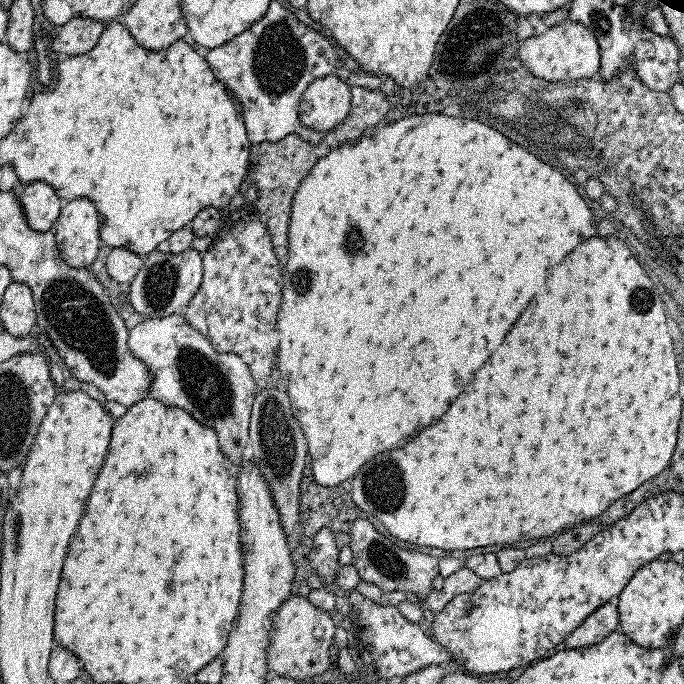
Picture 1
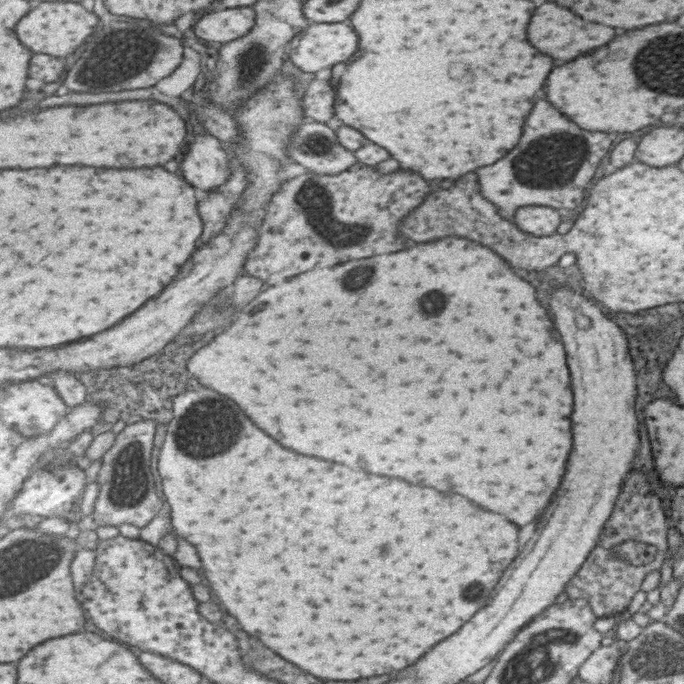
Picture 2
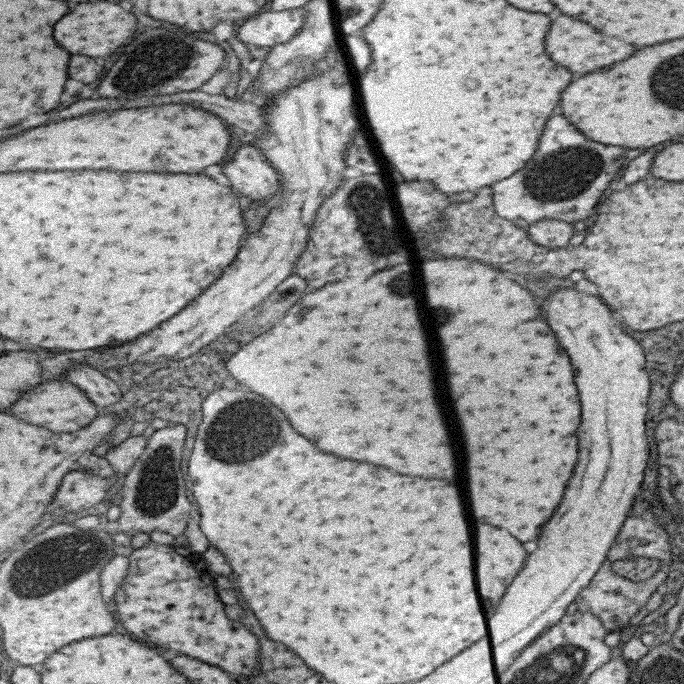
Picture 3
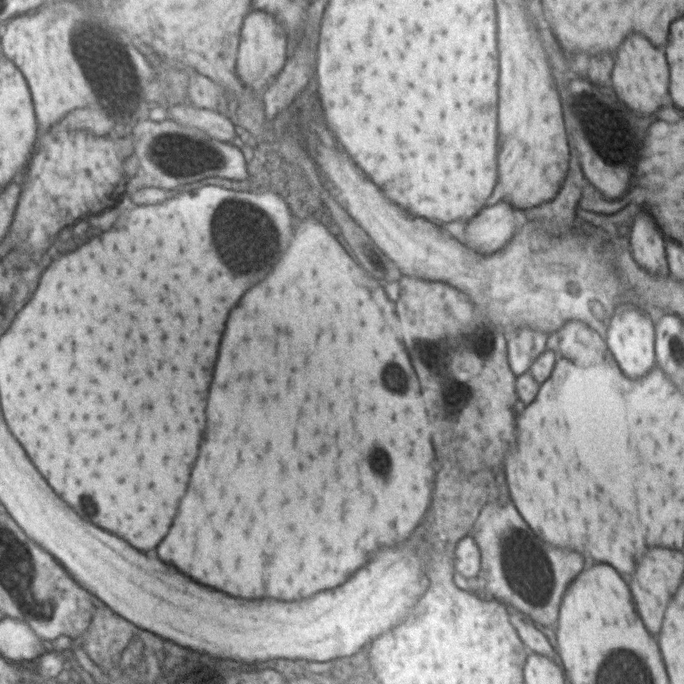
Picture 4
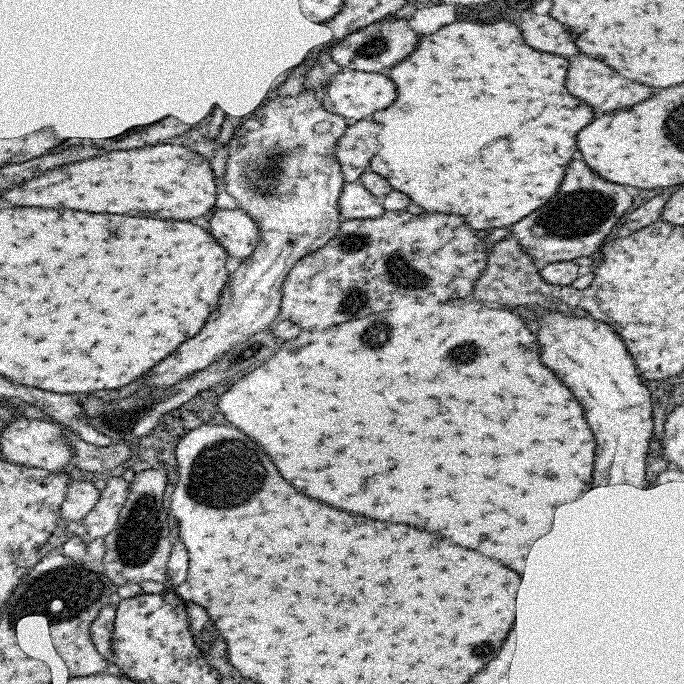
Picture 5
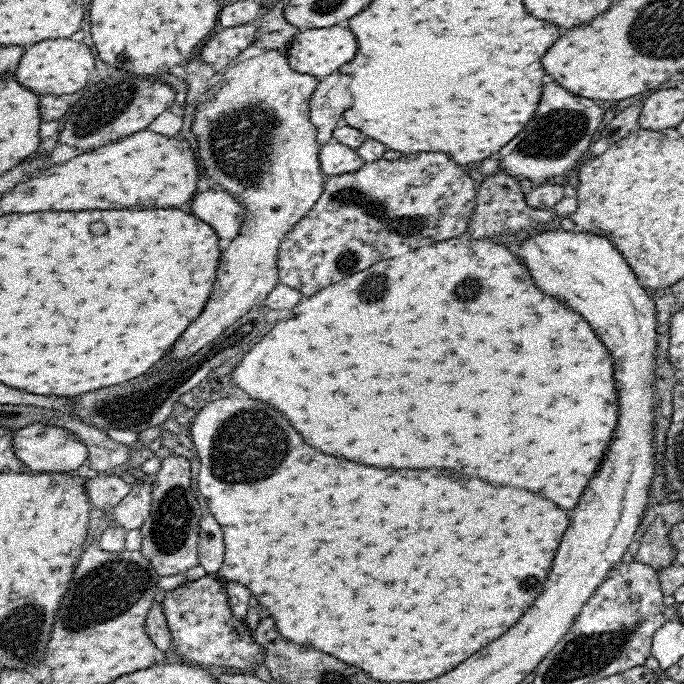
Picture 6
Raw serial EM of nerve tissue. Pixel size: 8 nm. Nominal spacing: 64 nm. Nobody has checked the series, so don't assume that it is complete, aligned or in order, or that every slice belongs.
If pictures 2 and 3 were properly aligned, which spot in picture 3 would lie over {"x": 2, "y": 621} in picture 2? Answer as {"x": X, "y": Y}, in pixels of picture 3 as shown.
{"x": 26, "y": 623}

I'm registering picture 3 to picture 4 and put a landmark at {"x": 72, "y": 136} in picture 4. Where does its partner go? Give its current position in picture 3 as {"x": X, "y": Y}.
{"x": 130, "y": 599}

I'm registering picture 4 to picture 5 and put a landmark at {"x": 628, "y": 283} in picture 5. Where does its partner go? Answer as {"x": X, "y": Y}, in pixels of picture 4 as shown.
{"x": 463, "y": 626}

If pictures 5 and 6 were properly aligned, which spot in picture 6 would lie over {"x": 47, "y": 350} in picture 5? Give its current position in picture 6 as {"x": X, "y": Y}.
{"x": 51, "y": 354}

